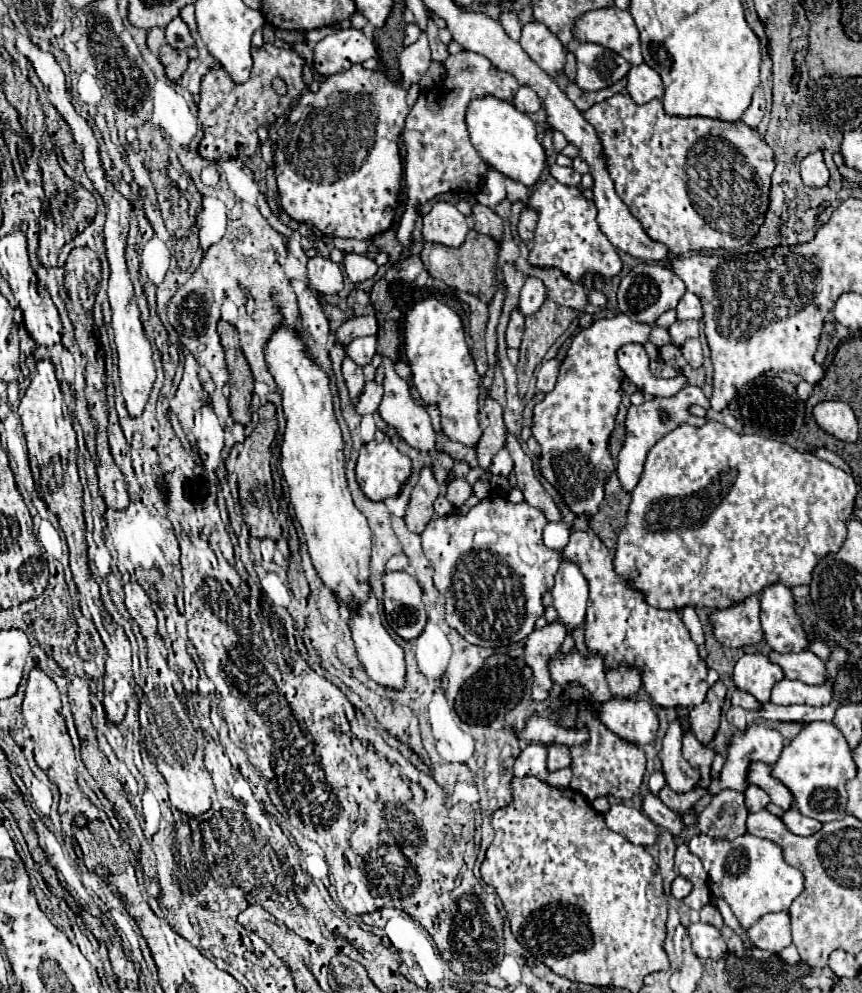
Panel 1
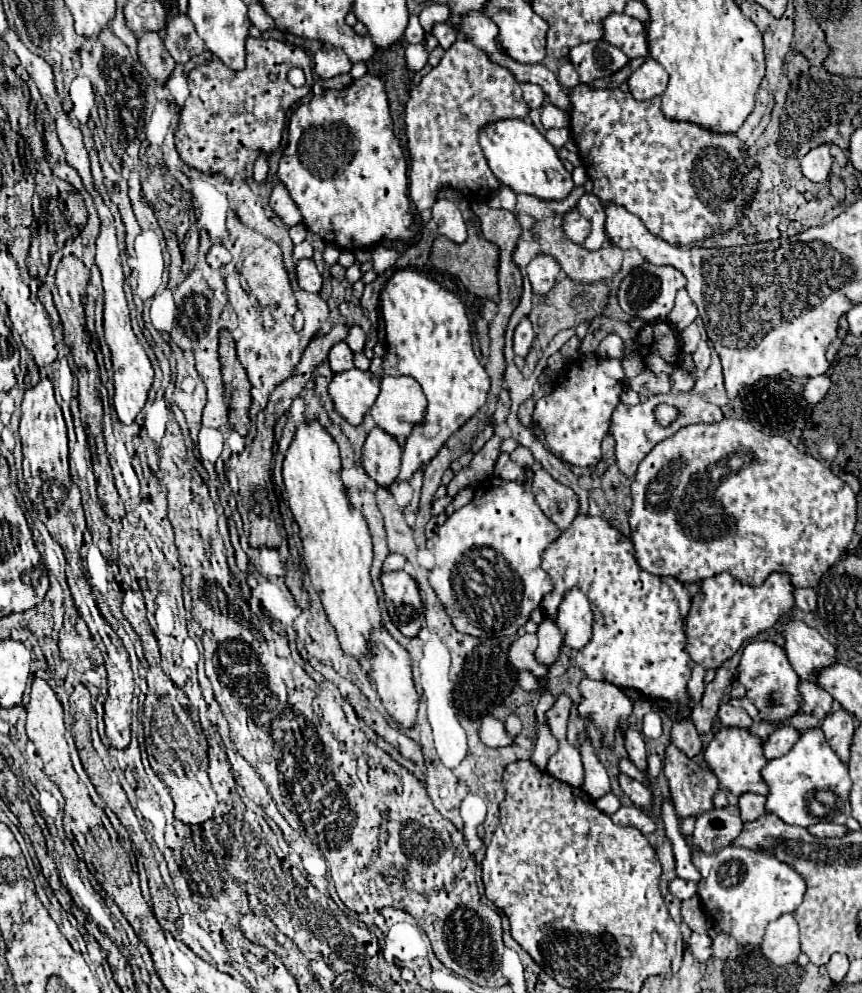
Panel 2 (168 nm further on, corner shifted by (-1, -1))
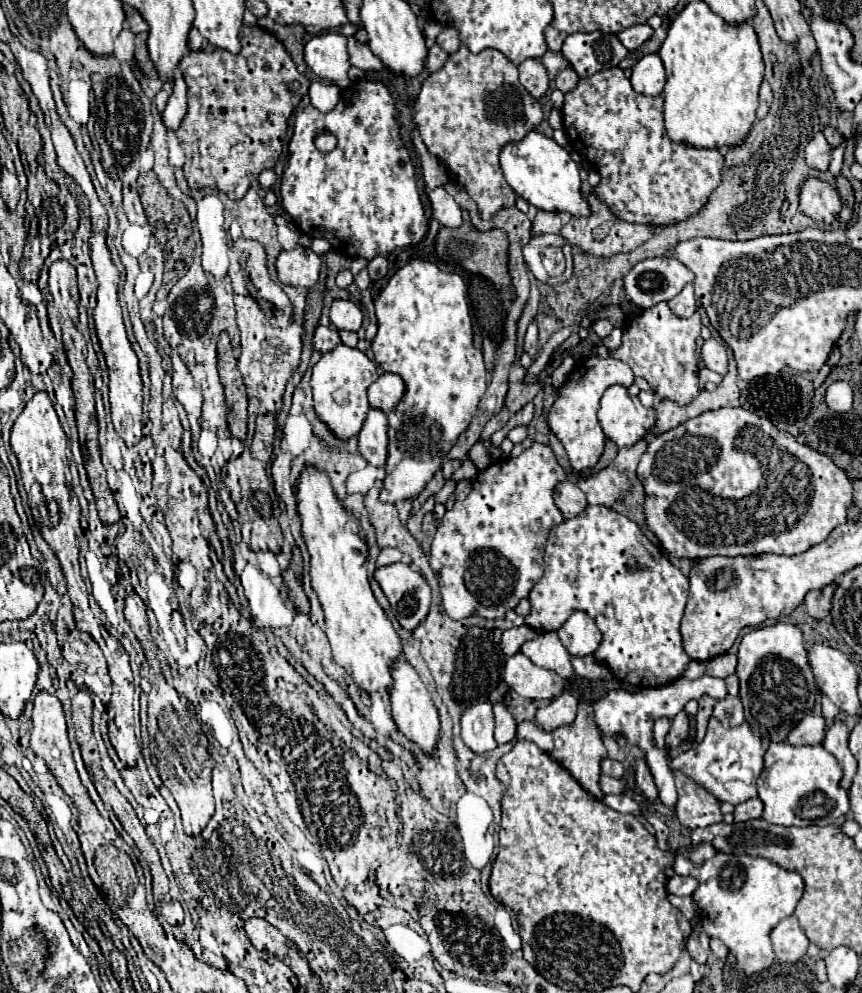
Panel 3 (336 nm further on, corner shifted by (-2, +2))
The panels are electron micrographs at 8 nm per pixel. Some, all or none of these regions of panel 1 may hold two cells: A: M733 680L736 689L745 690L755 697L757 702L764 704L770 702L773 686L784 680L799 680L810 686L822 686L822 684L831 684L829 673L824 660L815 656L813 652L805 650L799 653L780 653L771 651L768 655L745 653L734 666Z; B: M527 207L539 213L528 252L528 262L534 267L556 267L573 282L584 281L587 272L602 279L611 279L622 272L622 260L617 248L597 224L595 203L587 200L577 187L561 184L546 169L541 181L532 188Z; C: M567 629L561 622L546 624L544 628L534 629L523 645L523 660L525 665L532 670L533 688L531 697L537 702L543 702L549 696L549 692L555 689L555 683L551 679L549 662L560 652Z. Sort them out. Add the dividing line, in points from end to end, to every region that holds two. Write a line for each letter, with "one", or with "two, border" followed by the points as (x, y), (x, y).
A: two, border (768, 654), (768, 657), (781, 669), (786, 677)
B: one
C: one

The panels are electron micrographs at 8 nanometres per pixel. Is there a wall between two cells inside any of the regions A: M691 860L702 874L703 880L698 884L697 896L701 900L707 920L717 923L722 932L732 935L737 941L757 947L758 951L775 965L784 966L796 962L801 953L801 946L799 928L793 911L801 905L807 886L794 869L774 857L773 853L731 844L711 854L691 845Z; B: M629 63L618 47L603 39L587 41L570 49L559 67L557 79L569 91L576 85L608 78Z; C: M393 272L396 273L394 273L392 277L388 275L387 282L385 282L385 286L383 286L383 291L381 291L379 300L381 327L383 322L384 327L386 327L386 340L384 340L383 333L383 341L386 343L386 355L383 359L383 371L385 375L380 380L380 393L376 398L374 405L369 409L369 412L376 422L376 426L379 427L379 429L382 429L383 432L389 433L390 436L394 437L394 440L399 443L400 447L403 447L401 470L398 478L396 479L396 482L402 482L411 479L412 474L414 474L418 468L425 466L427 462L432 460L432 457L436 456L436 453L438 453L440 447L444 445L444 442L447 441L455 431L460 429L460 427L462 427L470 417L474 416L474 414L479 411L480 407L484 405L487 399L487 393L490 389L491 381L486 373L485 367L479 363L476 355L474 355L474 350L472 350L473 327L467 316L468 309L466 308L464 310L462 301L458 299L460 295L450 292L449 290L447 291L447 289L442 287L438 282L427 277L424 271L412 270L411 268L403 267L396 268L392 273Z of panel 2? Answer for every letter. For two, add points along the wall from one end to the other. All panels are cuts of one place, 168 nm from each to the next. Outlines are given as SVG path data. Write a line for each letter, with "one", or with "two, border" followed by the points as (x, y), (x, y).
A: two, border (792, 914), (785, 912), (772, 920), (765, 927), (757, 948)
B: two, border (565, 60), (568, 60), (575, 68), (579, 83)
C: two, border (385, 374), (411, 376), (421, 388), (427, 402), (424, 419), (411, 431), (403, 447)

